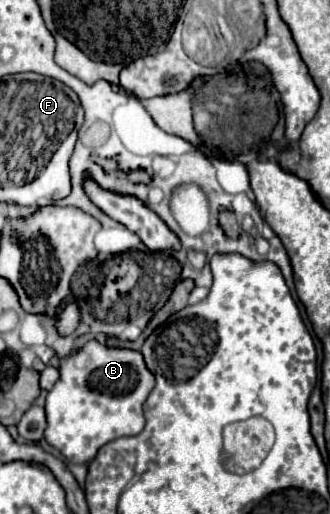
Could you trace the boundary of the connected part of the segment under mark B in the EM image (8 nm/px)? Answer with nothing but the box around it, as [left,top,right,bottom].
[45,340,155,464]

